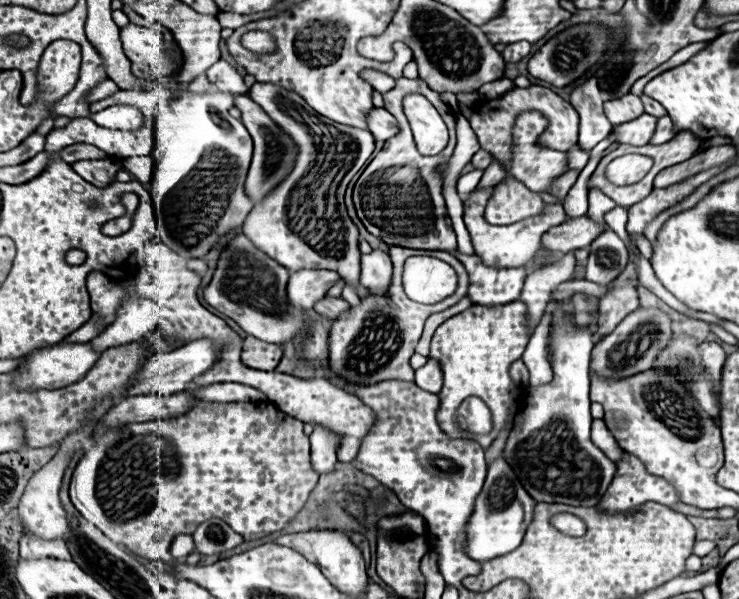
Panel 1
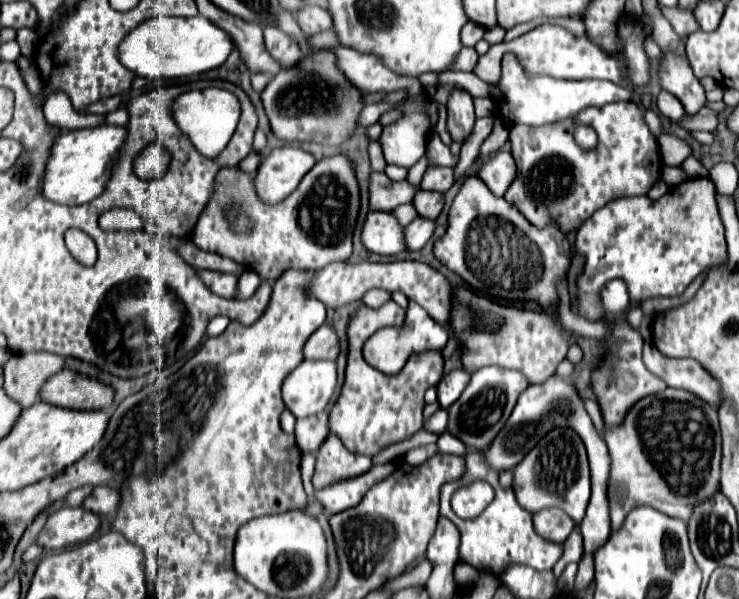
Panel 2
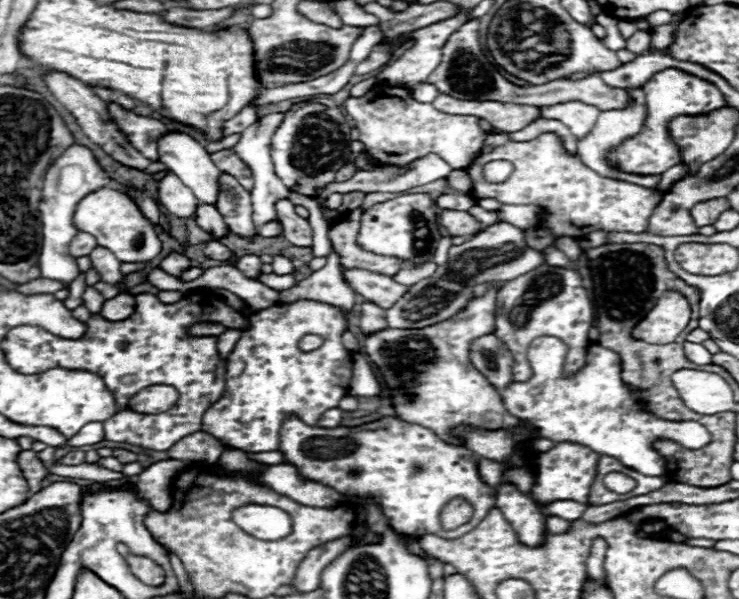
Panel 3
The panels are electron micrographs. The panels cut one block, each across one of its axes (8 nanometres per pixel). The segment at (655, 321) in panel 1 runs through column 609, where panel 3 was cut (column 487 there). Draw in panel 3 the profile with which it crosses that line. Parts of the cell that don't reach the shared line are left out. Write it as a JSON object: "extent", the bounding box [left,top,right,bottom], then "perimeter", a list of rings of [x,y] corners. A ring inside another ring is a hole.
{"extent":[470,334,514,390],"perimeter":[[[486,334],[472,344],[470,360],[474,368],[480,374],[484,374],[488,382],[498,390],[504,390],[510,386],[510,382],[514,382],[512,380],[514,358],[508,352],[506,344],[498,340],[494,334]]]}

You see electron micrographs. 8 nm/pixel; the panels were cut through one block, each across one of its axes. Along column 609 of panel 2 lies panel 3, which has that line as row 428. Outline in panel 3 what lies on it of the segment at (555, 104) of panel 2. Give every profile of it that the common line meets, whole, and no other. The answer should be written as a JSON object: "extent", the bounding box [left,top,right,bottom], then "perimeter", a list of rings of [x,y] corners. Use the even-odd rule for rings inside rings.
{"extent":[68,424,104,446],"perimeter":[[[86,424],[72,440],[68,440],[68,446],[90,446],[100,440],[104,440],[102,424]]]}

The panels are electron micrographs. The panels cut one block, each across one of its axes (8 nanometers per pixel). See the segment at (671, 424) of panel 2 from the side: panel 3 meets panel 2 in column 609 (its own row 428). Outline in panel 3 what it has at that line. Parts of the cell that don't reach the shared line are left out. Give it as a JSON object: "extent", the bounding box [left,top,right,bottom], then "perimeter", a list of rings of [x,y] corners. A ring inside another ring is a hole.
{"extent":[366,286,518,446],"perimeter":[[[488,286],[484,296],[472,298],[460,314],[452,316],[452,320],[446,320],[444,324],[434,324],[422,330],[386,328],[384,332],[366,336],[366,354],[380,368],[380,376],[388,382],[384,386],[388,388],[400,420],[430,428],[436,436],[454,446],[458,446],[458,440],[450,436],[450,428],[458,424],[496,430],[518,422],[504,408],[498,390],[492,388],[492,384],[488,384],[488,380],[484,380],[468,360],[472,340],[494,332],[496,290],[498,286]]]}

